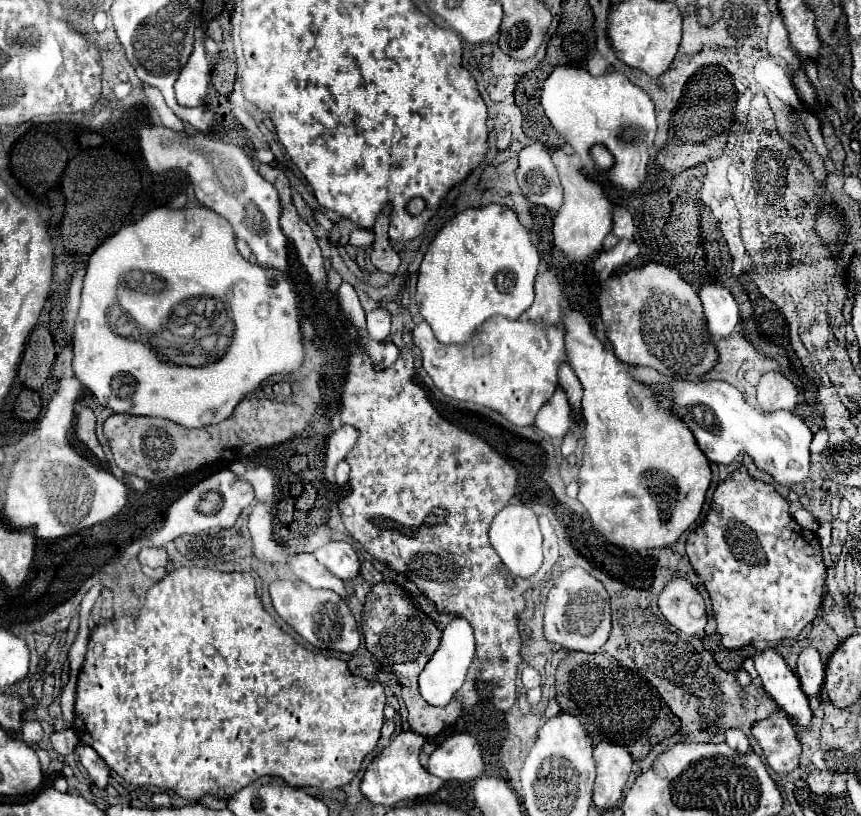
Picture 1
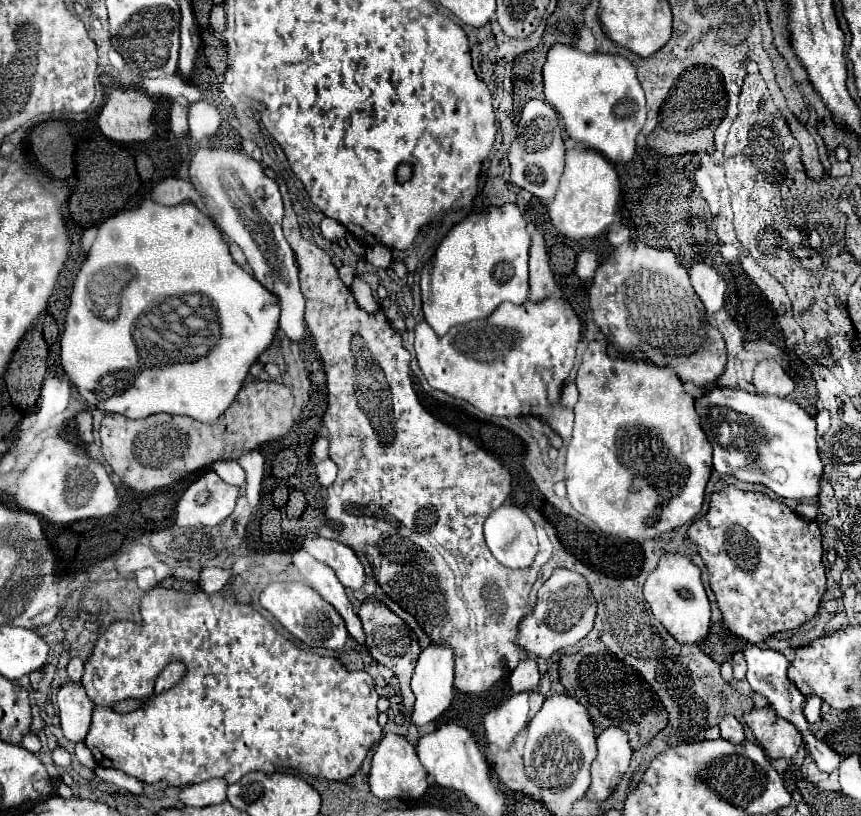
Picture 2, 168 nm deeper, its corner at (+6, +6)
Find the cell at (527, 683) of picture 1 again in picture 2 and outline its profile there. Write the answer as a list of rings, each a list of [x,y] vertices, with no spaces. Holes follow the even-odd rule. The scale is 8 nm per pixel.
[[[533,658],[519,662],[519,666],[509,676],[509,686],[513,692],[531,692],[539,684],[539,670]]]

